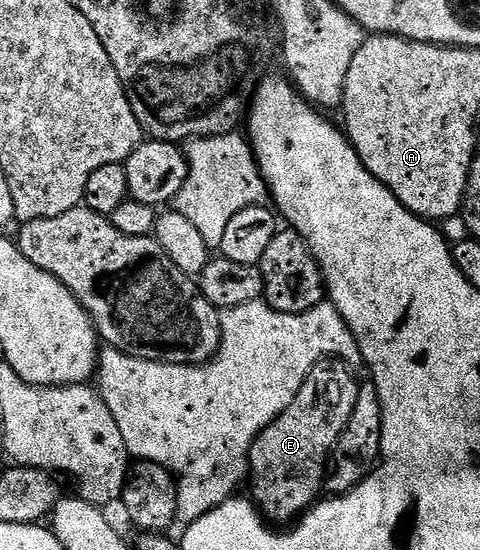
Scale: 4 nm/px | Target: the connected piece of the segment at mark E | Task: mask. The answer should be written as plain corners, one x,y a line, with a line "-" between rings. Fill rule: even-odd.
330,356
318,360
315,368
311,368
311,372
305,377
303,388
299,388
293,403
274,422
267,424
267,428
263,428
263,432
253,441
253,446
249,449
248,477
251,482
253,478
251,498
270,523
292,523
322,497
321,486
323,490
326,485
325,466
347,420
351,420
351,408
355,408
359,385
358,379
353,379
348,364
340,362
339,359
340,357

